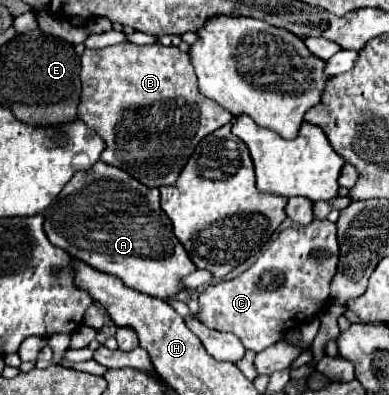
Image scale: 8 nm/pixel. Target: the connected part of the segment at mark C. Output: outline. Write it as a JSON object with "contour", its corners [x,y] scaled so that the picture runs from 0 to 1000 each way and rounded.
{"contour":[[[807,554],[787,575],[730,580],[643,681],[514,742],[509,808],[540,833],[602,843],[632,884],[663,894],[720,863],[740,833],[838,782],[869,646],[864,570],[843,554]]]}

